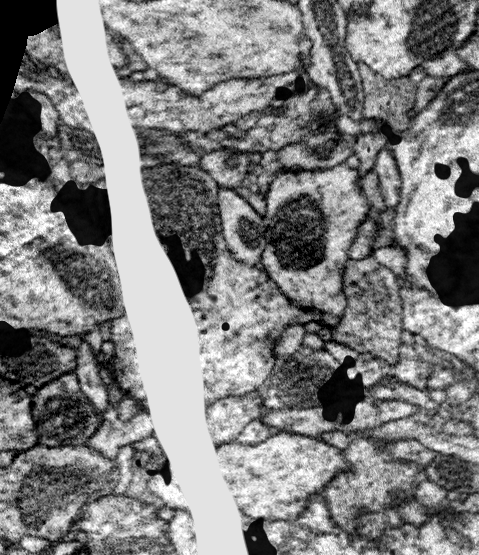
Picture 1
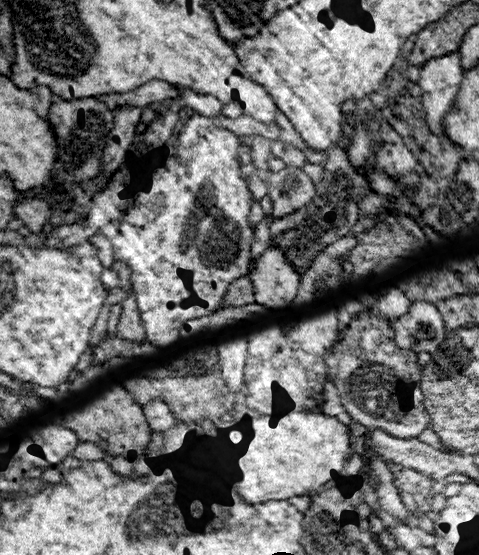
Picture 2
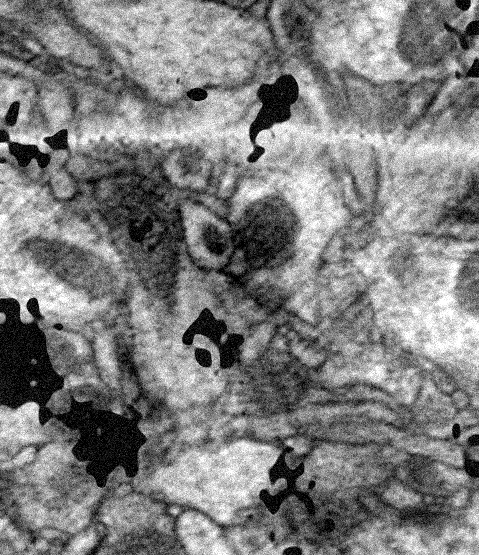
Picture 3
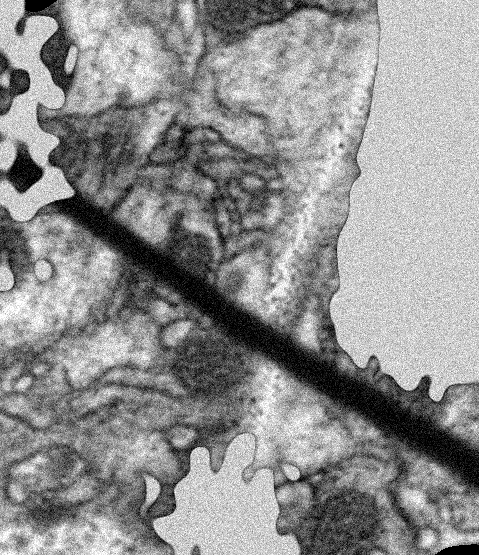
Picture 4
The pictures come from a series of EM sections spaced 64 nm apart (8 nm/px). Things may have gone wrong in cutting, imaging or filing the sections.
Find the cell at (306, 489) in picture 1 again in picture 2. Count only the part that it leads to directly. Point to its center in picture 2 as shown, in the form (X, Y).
(269, 459)

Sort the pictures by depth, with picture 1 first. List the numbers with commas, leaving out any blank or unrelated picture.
1, 3, 4, 2

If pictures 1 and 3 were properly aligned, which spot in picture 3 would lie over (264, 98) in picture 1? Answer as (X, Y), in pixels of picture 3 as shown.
(235, 109)

